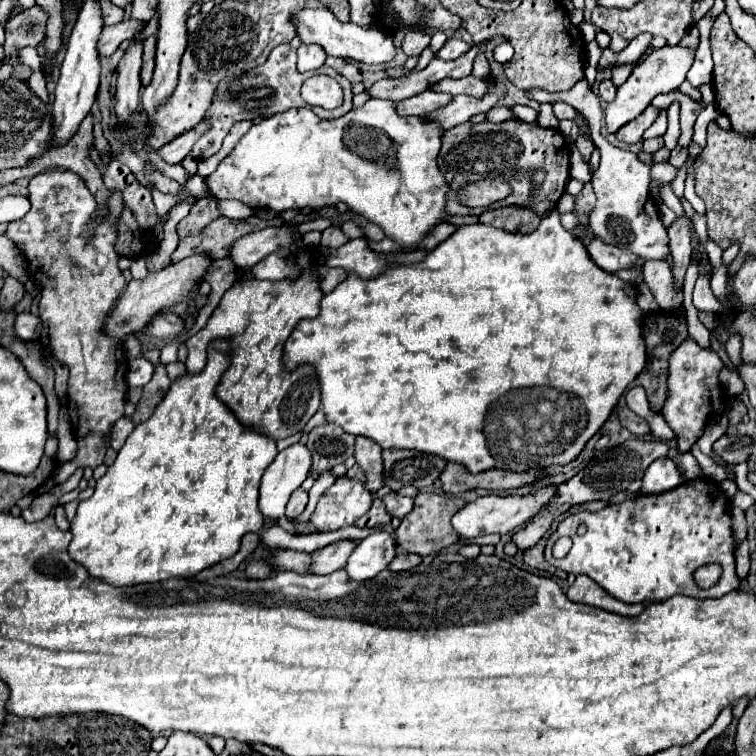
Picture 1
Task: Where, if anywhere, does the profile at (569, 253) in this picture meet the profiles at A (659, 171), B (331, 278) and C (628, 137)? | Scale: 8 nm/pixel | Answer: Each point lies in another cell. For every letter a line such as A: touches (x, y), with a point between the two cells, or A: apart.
A: apart
B: touches (337, 285)
C: apart

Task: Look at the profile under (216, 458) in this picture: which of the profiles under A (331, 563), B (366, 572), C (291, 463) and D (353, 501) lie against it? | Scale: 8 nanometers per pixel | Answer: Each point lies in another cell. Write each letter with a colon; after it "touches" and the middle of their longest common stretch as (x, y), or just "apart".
A: touches (335, 541)
B: touches (366, 536)
C: touches (259, 486)
D: touches (336, 530)

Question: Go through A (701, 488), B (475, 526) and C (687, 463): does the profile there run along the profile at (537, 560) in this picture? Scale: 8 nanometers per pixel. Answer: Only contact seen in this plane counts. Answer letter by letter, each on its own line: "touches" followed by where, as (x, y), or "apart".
A: touches (550, 563)
B: apart
C: touches (536, 542)

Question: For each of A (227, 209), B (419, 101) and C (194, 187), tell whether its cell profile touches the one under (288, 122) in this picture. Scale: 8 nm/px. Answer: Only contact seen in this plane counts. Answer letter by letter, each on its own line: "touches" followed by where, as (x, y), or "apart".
A: touches (237, 200)
B: touches (407, 115)
C: touches (207, 186)

